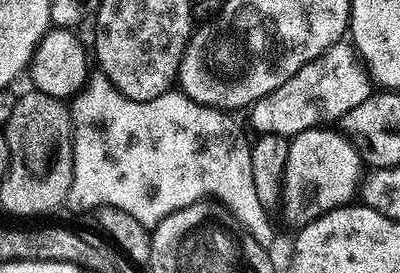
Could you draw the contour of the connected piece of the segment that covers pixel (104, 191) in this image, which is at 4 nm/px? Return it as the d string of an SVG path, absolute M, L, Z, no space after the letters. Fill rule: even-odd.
M101 73L92 74L84 85L83 90L72 98L71 104L71 124L72 135L74 137L74 177L70 182L69 193L66 194L65 205L67 209L71 209L75 213L83 213L85 211L94 212L103 206L114 206L115 208L127 211L129 215L135 217L137 221L151 229L169 213L175 212L177 209L185 208L190 204L202 202L210 199L219 202L226 207L228 214L234 216L235 220L246 228L259 245L265 248L272 248L275 239L275 231L269 219L269 211L259 203L257 198L255 184L253 182L251 168L251 141L247 139L240 125L234 120L235 117L228 112L221 112L215 107L205 106L195 100L189 98L183 92L172 89L162 94L161 97L153 98L149 102L137 102L131 98L125 97L117 88L108 81Z

